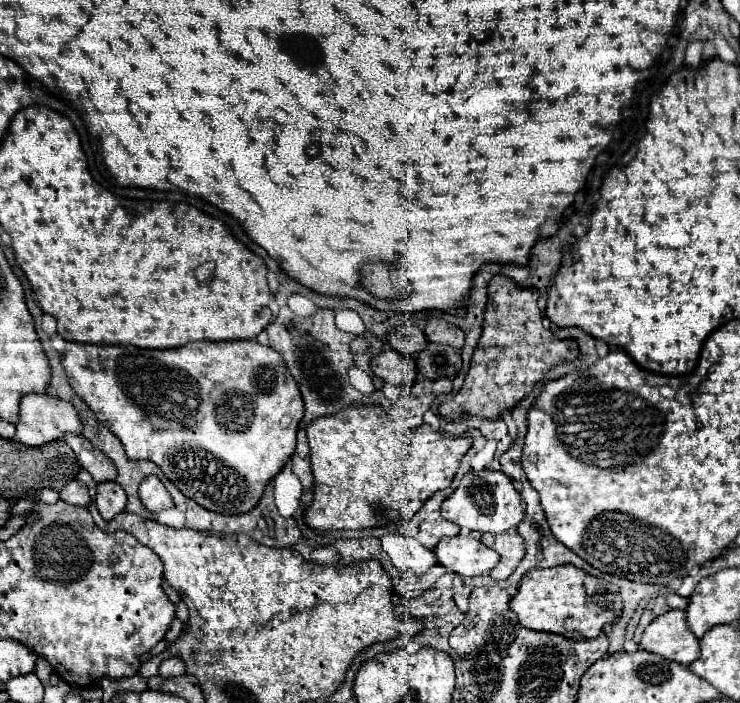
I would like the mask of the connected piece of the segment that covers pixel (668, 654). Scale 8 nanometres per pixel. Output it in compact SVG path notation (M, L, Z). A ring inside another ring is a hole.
M672 609L670 613L656 617L646 627L640 649L682 665L690 665L698 659L698 643L700 639L690 631L690 627L686 627L686 613Z

